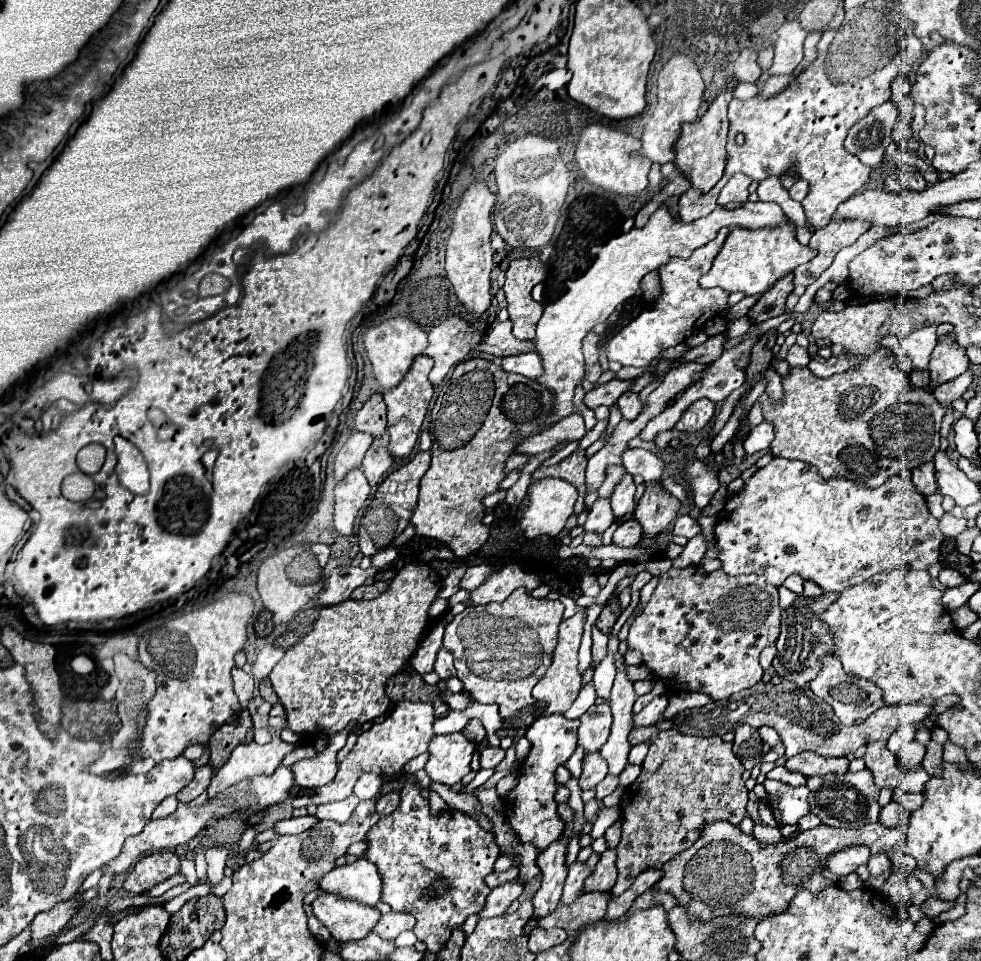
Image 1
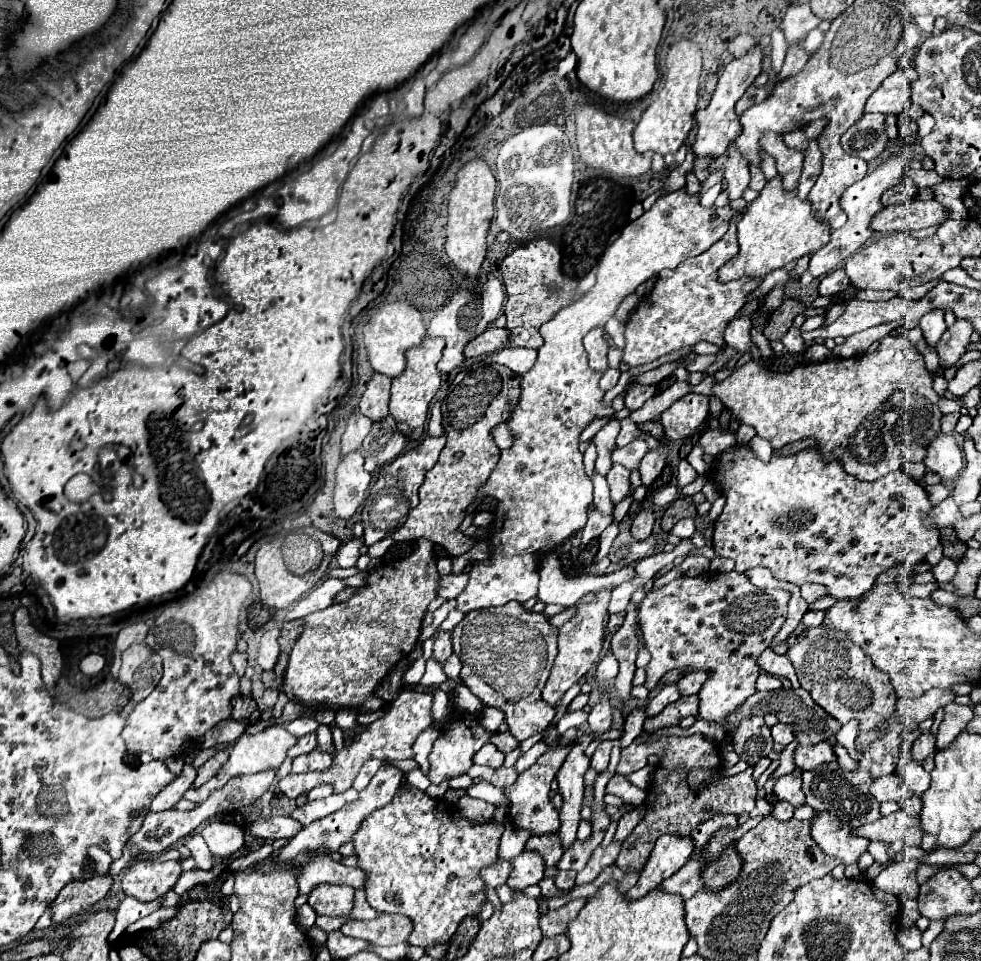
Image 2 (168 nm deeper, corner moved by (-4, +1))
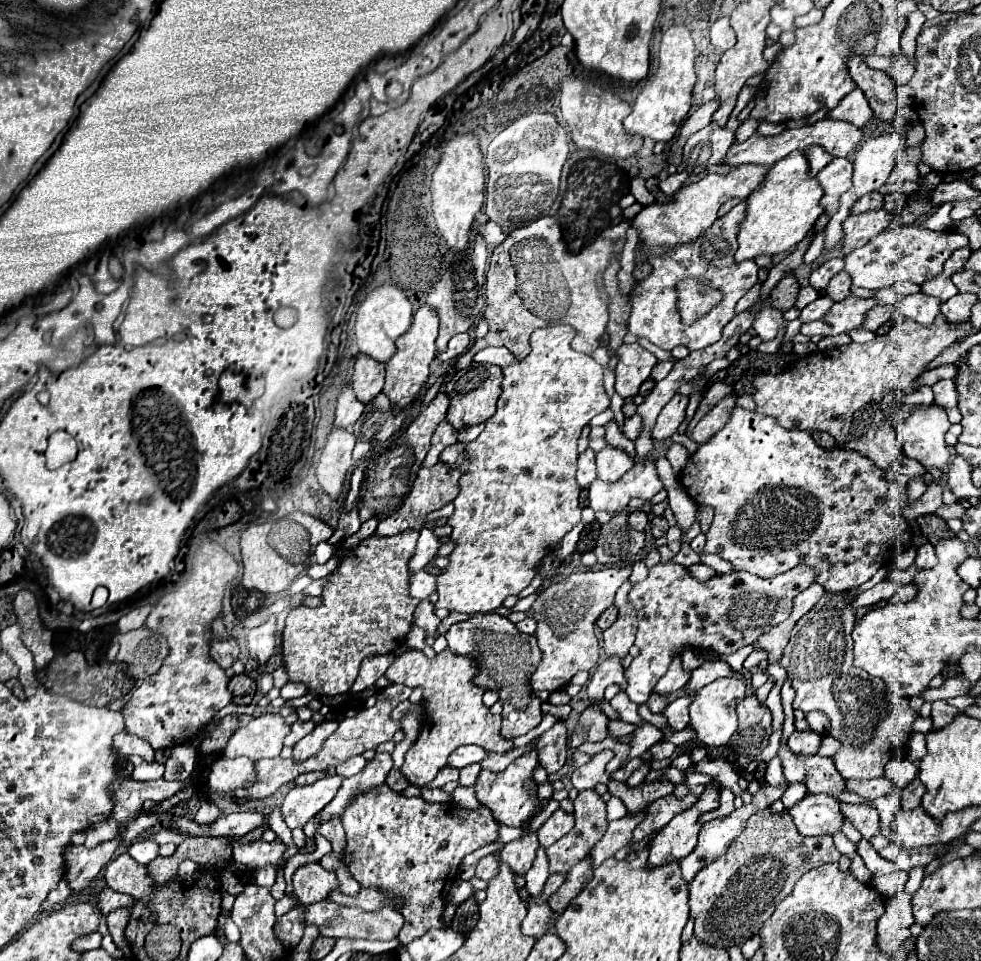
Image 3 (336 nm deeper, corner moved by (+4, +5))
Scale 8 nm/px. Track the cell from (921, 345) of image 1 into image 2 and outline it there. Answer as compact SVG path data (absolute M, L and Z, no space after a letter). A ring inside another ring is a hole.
M929 311L927 315L921 317L919 321L919 327L923 331L923 337L927 343L937 343L941 339L941 335L945 333L947 325L945 325L945 319L943 319L943 311Z

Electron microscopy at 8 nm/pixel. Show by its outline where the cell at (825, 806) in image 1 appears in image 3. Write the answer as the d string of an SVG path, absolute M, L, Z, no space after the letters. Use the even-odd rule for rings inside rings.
M781 745L779 757L783 761L783 773L789 783L805 783L807 795L827 793L837 797L845 789L845 779L833 765L831 757L821 755L793 755L787 745Z

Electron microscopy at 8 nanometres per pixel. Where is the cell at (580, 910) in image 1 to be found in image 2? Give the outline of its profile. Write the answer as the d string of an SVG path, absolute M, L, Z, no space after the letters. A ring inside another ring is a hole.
M575 899L571 903L567 903L565 907L561 909L549 909L545 915L541 915L539 919L539 927L541 927L541 933L545 937L553 937L553 935L559 935L559 933L565 933L567 931L567 925L569 921L573 921L577 917L577 913L581 911L581 907L585 905L587 899Z

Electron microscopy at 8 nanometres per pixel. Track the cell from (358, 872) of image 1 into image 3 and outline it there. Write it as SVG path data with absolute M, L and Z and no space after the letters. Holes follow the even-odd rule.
M253 841L249 845L233 843L235 863L245 865L249 869L261 869L265 865L273 865L275 869L279 869L279 863L281 863L285 851L287 851L287 845L279 843L279 841L273 841L273 843Z

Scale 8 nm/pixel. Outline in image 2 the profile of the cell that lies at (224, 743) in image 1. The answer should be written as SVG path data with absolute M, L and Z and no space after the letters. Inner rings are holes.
M237 695L233 699L233 719L245 721L245 723L255 723L255 721L259 721L259 717L261 717L261 713L259 713L253 697Z

